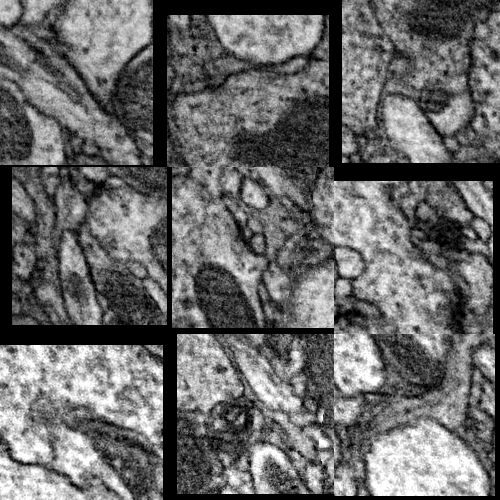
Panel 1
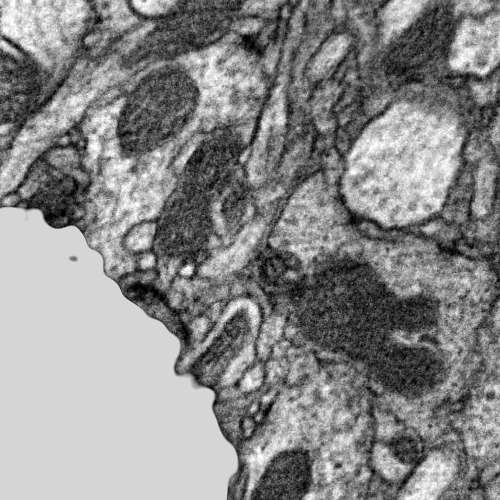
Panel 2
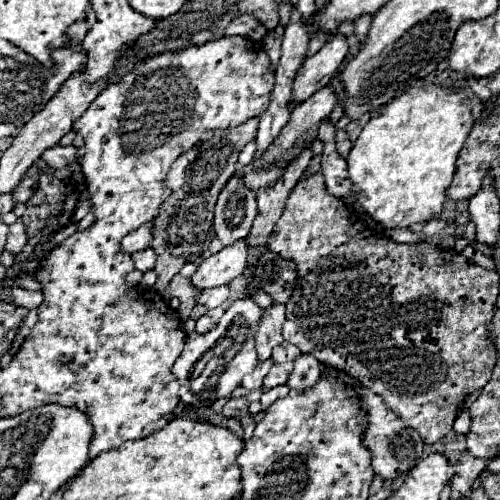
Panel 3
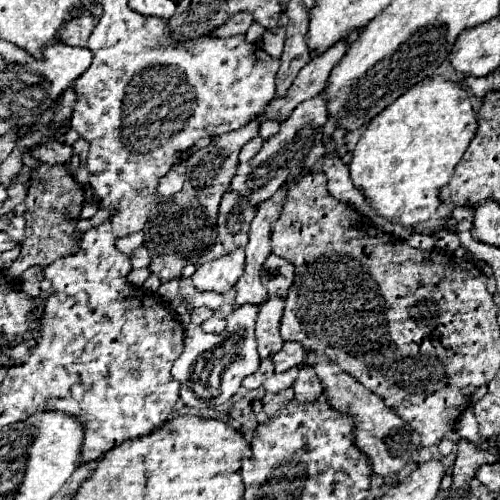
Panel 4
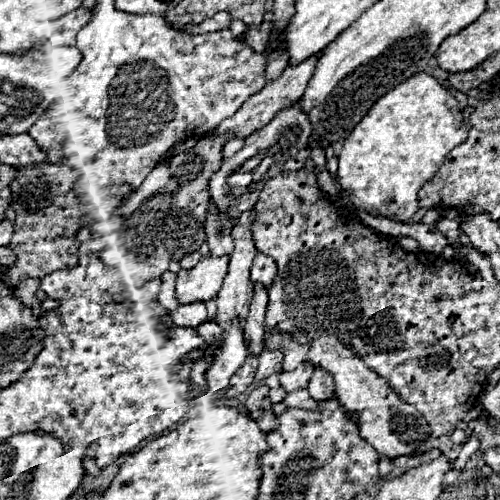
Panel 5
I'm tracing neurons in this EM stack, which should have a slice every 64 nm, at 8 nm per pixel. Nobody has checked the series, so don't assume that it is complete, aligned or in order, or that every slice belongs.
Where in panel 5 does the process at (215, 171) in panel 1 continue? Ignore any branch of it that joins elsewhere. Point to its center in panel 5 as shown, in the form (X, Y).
(321, 385)

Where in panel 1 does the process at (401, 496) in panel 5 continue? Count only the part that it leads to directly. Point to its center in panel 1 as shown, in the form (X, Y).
(410, 133)

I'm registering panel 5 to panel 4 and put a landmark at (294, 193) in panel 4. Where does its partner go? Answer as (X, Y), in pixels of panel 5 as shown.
(279, 191)

